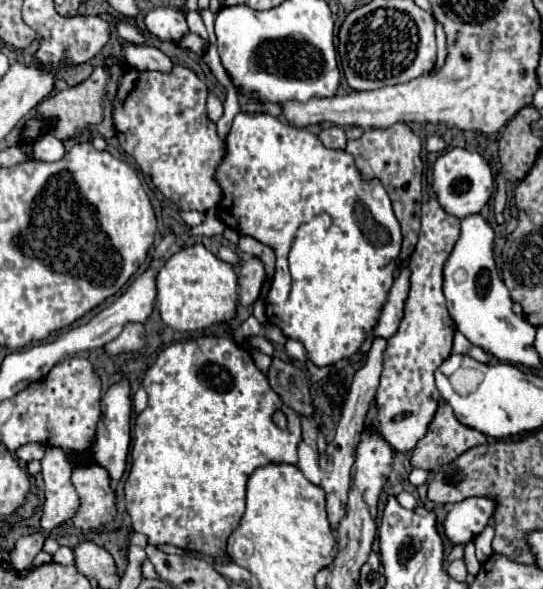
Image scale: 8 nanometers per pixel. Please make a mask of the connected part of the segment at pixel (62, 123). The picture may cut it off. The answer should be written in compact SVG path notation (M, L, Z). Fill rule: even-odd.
M96 67L94 73L80 85L64 89L60 93L56 93L54 97L44 99L38 109L36 115L38 117L52 117L52 121L56 121L56 133L52 133L54 137L58 137L60 141L72 139L76 137L82 129L86 129L88 125L98 125L104 119L104 105L102 99L106 95L106 85L110 81L110 71L106 67Z

